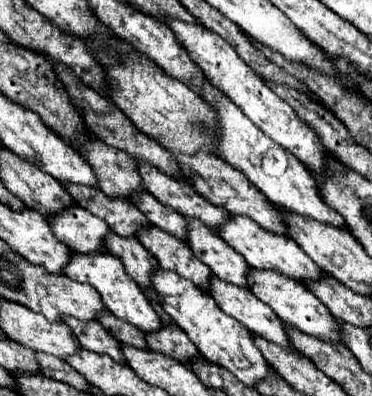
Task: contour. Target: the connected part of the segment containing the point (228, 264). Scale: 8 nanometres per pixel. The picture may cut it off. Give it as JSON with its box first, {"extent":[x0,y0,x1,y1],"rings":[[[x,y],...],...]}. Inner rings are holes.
{"extent":[187,220,251,288],"rings":[[[187,220],[187,222],[189,222],[187,244],[193,250],[193,254],[203,264],[207,264],[217,278],[249,288],[247,276],[251,268],[243,260],[243,256],[235,252],[231,246],[227,246],[227,242],[219,238],[215,232],[211,232],[207,226],[199,224],[199,220]]]}

